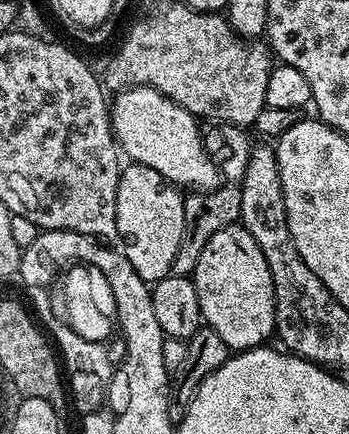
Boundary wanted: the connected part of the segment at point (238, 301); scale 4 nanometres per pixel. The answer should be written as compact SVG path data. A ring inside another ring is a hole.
M234 224L215 232L203 247L203 253L199 255L199 264L195 264L195 272L191 277L199 296L202 319L212 330L219 332L219 336L223 336L230 351L250 350L253 346L262 345L268 339L265 337L274 333L277 317L271 268L267 268L267 260L263 260L263 252L259 244L255 244L255 236L251 236L251 232L247 232L244 226Z

